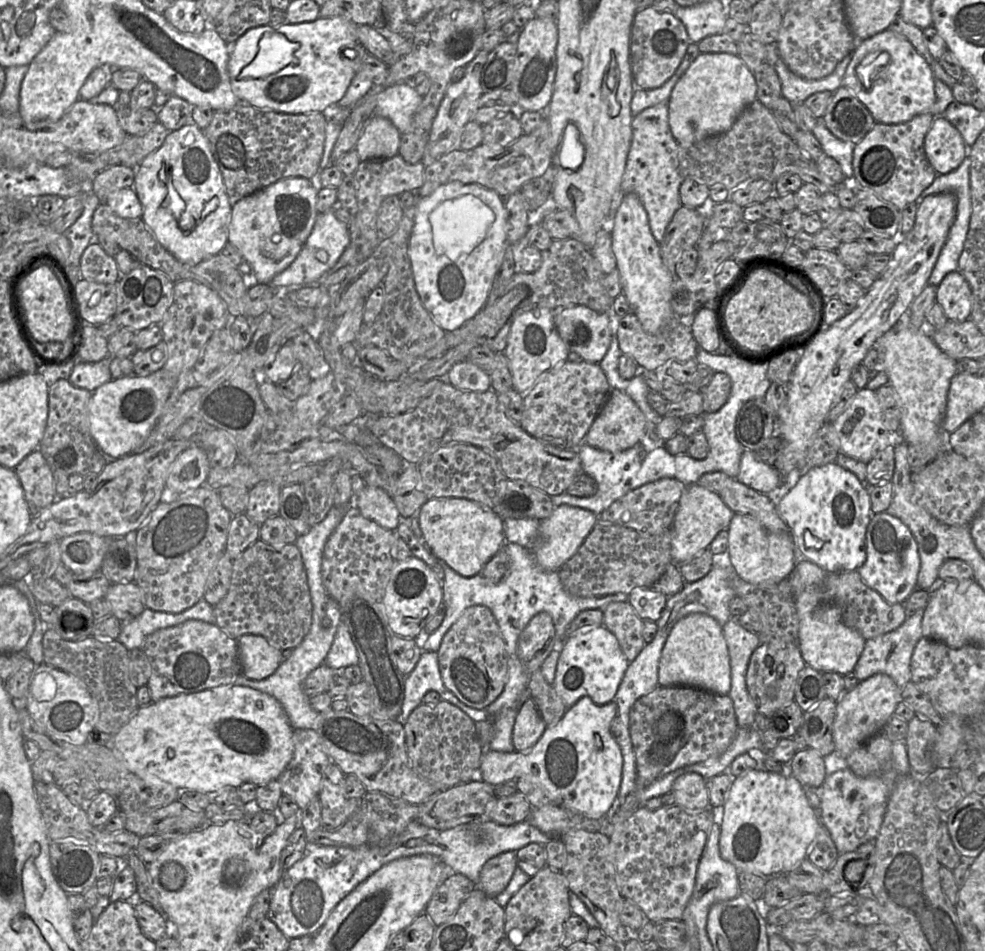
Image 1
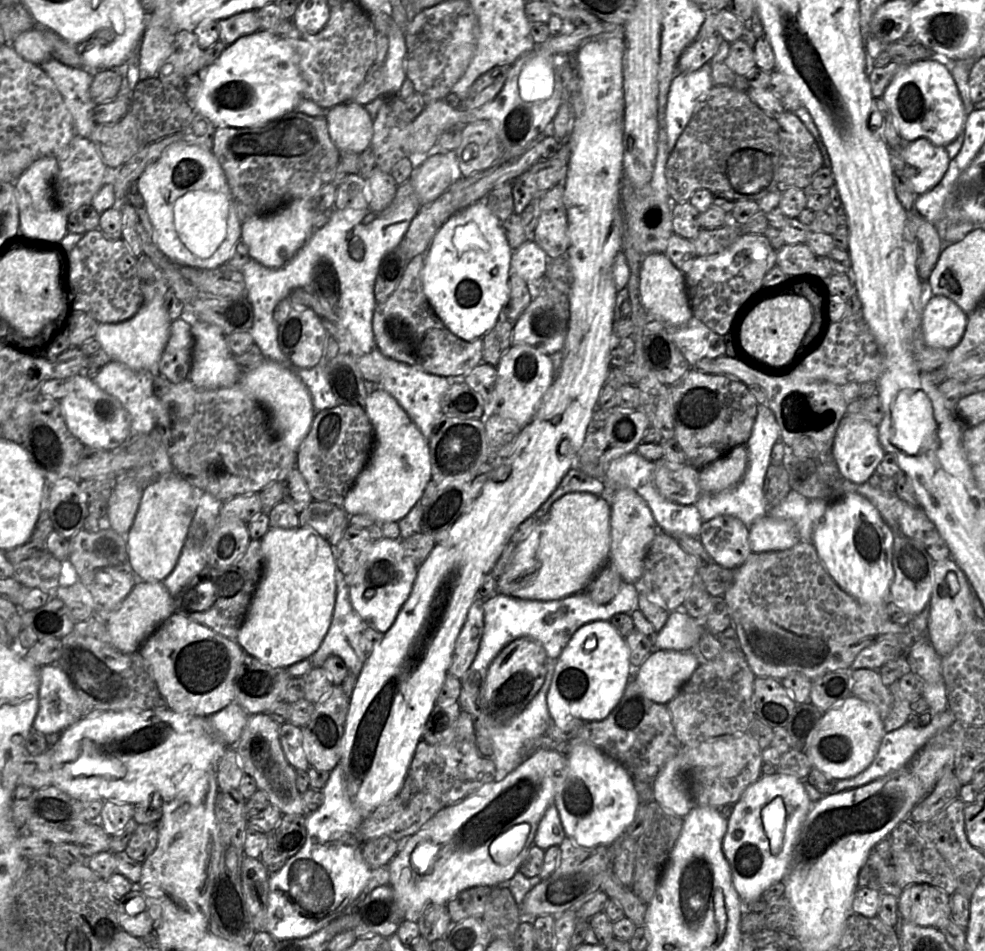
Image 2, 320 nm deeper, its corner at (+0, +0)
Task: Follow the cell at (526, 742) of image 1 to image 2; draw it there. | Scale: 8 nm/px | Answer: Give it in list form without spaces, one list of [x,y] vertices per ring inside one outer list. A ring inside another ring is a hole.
[[[537,749],[533,754],[527,756],[522,763],[504,779],[493,781],[484,785],[464,800],[450,806],[444,807],[432,817],[422,828],[409,839],[401,844],[397,854],[387,865],[389,871],[389,885],[393,888],[398,905],[403,912],[404,921],[417,921],[423,910],[428,905],[446,905],[464,890],[478,886],[507,886],[508,881],[519,871],[520,865],[526,858],[530,848],[534,845],[534,838],[538,825],[546,810],[554,805],[555,792],[558,789],[558,778],[564,773],[567,766],[567,756],[563,752],[551,749]]]

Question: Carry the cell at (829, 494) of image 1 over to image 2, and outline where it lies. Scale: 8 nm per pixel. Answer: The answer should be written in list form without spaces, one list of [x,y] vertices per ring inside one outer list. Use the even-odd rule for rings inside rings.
[[[849,493],[828,504],[812,536],[812,544],[835,583],[865,603],[888,601],[894,578],[892,548],[895,534],[877,508],[865,497]]]

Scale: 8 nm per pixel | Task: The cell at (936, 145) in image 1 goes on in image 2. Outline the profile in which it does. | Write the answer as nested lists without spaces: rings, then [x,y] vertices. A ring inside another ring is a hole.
[[[918,138],[904,146],[902,157],[905,176],[916,197],[941,182],[951,160],[946,147],[935,145],[926,138]]]

